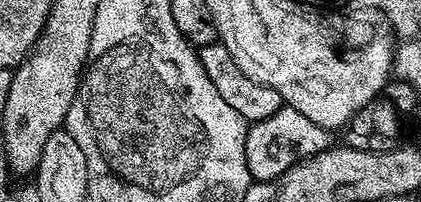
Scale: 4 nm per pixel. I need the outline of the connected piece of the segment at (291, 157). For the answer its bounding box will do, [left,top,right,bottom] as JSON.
[245,106,333,182]

